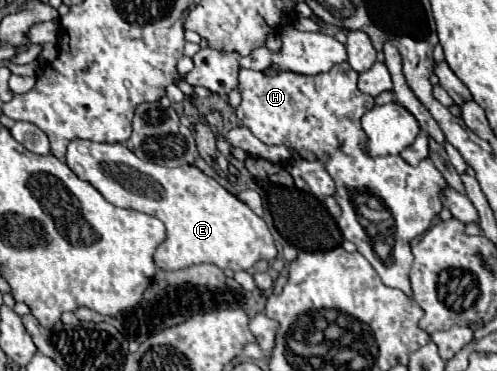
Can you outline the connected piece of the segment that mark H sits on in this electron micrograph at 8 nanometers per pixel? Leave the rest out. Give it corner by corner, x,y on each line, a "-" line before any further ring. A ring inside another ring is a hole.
348,62
334,66
328,72
306,76
290,74
290,70
274,70
274,74
258,74
258,70
240,70
236,90
242,94
242,102
236,110
240,126
246,126
260,142
268,146
290,146
298,150
296,158
320,160
328,156
324,168
336,184
336,202
342,208
338,226
344,238
358,246
358,252
374,266
382,282
390,288
400,288
412,296
408,272
412,266
410,244
414,238
424,234
432,220
442,212
442,190
448,186
446,178
438,172
430,158
422,160
418,166
410,166
402,156
370,156
366,154
366,134
362,134
360,118
374,108
374,98
358,90
358,72
350,70
-
366,188
370,194
378,196
394,218
394,244
390,258
382,260
360,218
352,206
352,196

